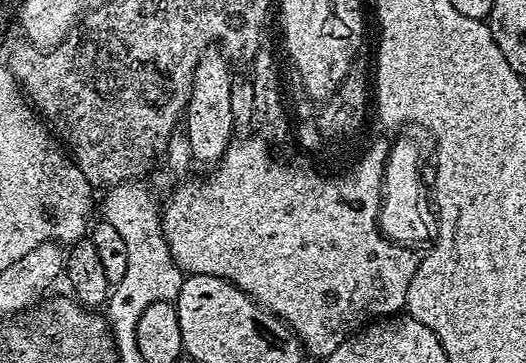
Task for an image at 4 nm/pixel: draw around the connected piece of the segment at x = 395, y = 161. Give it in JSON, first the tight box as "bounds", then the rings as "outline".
{"bounds":[378,138,431,246],"outline":[[[410,138],[395,139],[391,143],[382,182],[378,225],[383,236],[397,244],[419,246],[431,237],[431,225],[429,228],[420,208],[420,150]]]}

